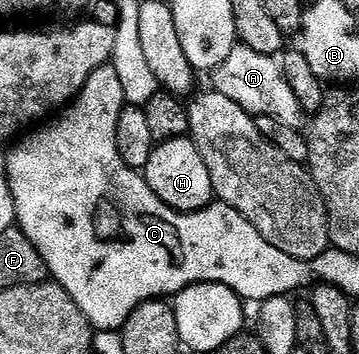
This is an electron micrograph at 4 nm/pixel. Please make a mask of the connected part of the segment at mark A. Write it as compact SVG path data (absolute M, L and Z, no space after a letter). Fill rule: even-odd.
M238 43L231 50L231 54L227 54L223 65L224 72L225 96L231 98L231 102L238 104L250 116L254 118L270 116L283 122L283 126L296 129L300 129L306 123L307 114L299 106L299 98L295 98L291 86L287 86L287 78L283 74L280 63L274 57L267 54L255 54L255 50L251 50L246 44Z

